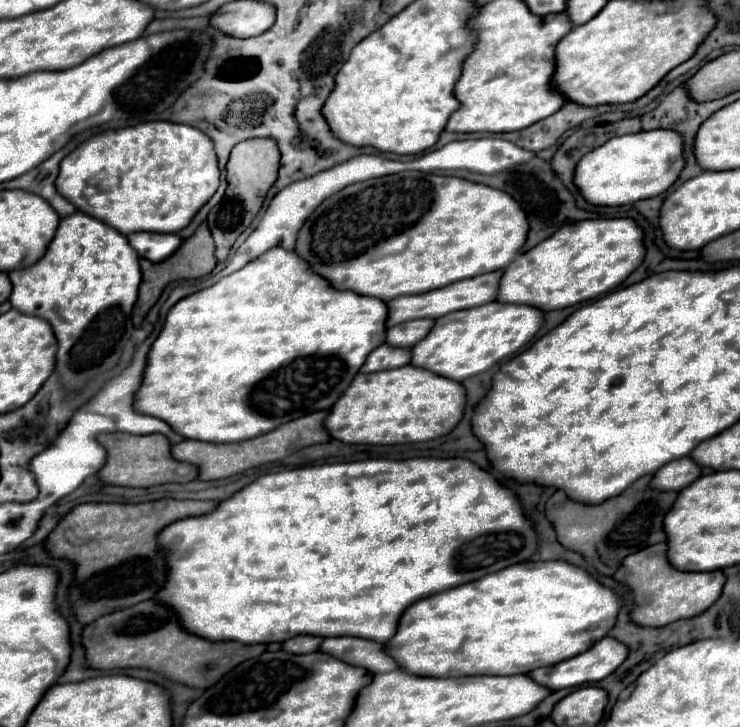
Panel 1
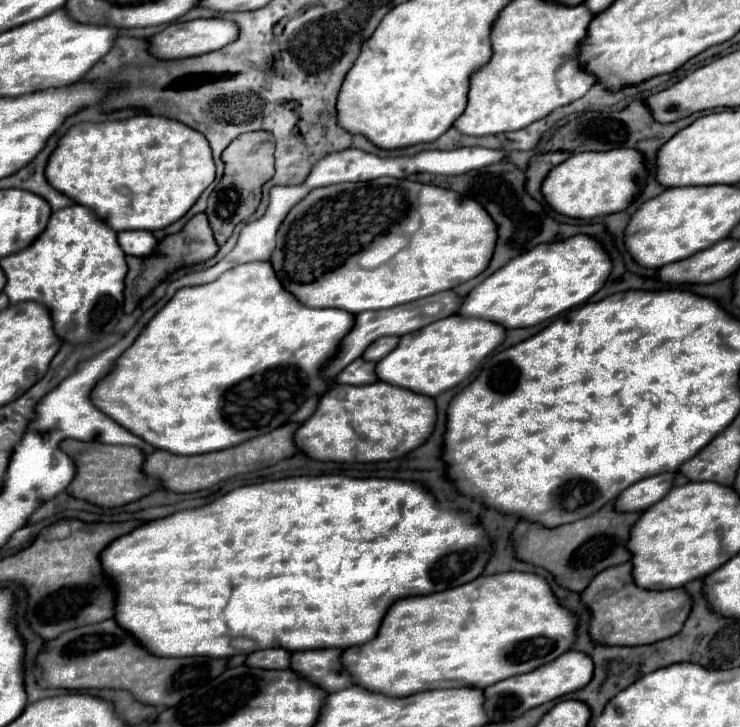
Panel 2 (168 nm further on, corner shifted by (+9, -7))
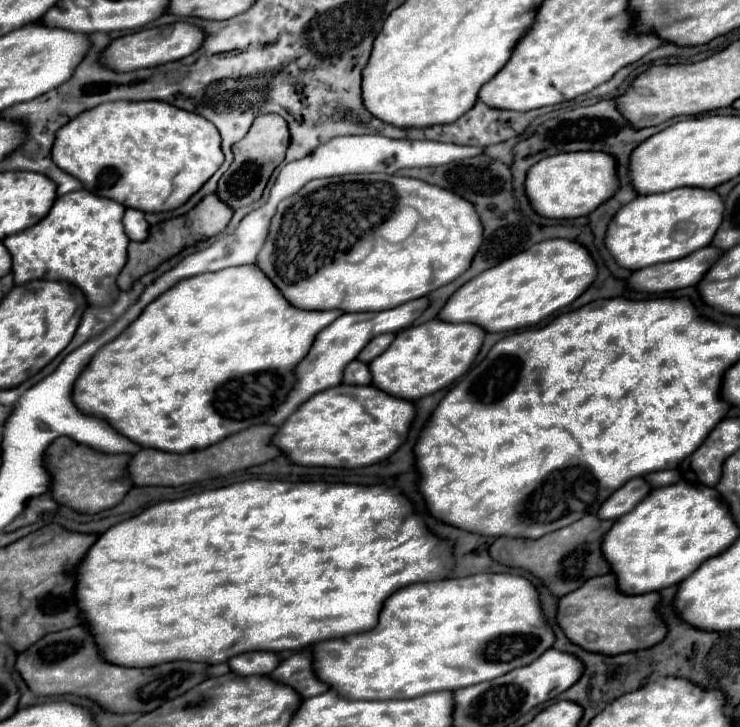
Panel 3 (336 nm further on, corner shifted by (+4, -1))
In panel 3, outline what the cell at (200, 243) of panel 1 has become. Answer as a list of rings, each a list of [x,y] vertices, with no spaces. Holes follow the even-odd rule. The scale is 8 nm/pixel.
[[[210,193],[194,209],[190,209],[186,215],[174,217],[174,219],[168,219],[168,221],[162,221],[162,223],[154,225],[150,229],[150,235],[148,235],[146,241],[142,241],[142,243],[132,241],[128,245],[128,261],[126,261],[124,269],[118,275],[118,287],[122,291],[126,291],[134,283],[134,279],[142,277],[146,271],[152,271],[156,265],[160,265],[162,261],[176,255],[182,247],[218,235],[228,225],[228,221],[232,219],[232,213],[234,211],[228,209],[228,205],[224,205],[224,201],[220,201],[216,193]]]

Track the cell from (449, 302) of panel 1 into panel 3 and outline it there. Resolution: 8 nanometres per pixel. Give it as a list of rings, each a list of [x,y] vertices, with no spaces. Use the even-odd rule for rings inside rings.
[[[420,297],[420,299],[408,301],[406,305],[398,305],[394,309],[386,309],[386,311],[378,311],[378,313],[344,313],[344,315],[340,315],[334,323],[330,323],[326,329],[322,329],[318,333],[312,349],[298,363],[296,371],[300,371],[300,373],[294,373],[296,383],[294,383],[294,389],[290,391],[290,397],[286,397],[286,401],[282,405],[278,405],[278,413],[274,413],[274,417],[270,417],[270,421],[266,421],[266,423],[282,425],[288,419],[288,415],[292,415],[298,409],[298,405],[308,401],[312,395],[316,395],[324,389],[330,389],[334,385],[340,385],[344,367],[358,357],[358,353],[364,349],[364,345],[370,339],[374,339],[376,335],[382,335],[382,333],[396,333],[396,331],[404,329],[414,319],[418,319],[426,307],[428,307],[428,299]]]

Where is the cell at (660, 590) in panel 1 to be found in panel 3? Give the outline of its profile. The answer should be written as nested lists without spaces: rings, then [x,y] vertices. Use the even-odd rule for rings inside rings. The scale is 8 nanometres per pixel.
[[[612,573],[602,577],[592,577],[580,589],[560,597],[556,607],[556,623],[566,633],[566,637],[590,651],[600,655],[620,655],[630,651],[648,649],[660,643],[666,635],[666,625],[656,613],[658,593],[646,595],[624,595],[616,589],[616,579]]]

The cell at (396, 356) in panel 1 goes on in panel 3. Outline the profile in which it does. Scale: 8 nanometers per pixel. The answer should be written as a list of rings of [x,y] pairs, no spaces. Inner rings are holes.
[[[356,359],[356,361],[352,361],[352,363],[346,367],[346,371],[344,371],[344,381],[342,381],[342,383],[346,383],[346,385],[370,385],[370,381],[372,381],[372,377],[370,377],[368,365]]]

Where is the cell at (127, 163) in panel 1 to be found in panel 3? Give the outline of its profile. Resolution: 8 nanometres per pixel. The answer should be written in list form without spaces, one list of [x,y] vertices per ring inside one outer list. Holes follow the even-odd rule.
[[[112,101],[80,113],[58,129],[52,161],[82,181],[84,189],[130,209],[168,211],[186,203],[224,163],[220,133],[208,119],[164,101]]]

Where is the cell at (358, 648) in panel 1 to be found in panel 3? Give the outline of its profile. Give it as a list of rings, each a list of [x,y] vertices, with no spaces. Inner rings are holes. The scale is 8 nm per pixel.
[[[308,653],[292,655],[290,659],[282,661],[278,665],[278,669],[274,669],[274,673],[270,673],[270,679],[282,681],[284,685],[298,689],[298,693],[302,693],[304,699],[328,691],[328,685],[318,681],[316,675],[312,673],[312,659]]]

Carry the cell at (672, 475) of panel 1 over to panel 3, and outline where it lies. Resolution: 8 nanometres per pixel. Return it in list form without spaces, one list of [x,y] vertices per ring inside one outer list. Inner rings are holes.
[[[636,477],[634,481],[628,481],[602,503],[602,509],[598,509],[598,519],[618,519],[620,515],[632,511],[648,493],[650,485],[644,479]]]

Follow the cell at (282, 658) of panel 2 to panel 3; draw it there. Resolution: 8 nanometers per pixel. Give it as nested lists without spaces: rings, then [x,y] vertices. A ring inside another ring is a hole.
[[[250,651],[250,653],[232,657],[228,665],[232,673],[242,673],[242,677],[266,675],[278,667],[278,657],[276,653],[270,653],[270,651]]]

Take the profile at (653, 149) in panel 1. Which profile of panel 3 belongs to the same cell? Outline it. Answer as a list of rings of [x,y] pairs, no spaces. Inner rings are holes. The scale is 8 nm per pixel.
[[[580,151],[580,153],[558,153],[544,157],[538,165],[530,167],[526,177],[526,197],[530,207],[546,219],[576,219],[586,217],[606,199],[616,193],[616,163],[608,153]]]

